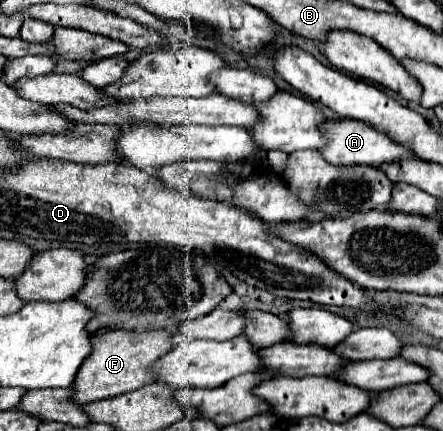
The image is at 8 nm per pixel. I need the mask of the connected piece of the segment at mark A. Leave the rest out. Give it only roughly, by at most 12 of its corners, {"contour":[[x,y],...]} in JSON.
{"contour":[[326,124],[320,152],[336,166],[382,166],[414,158],[408,148],[370,126]]}

